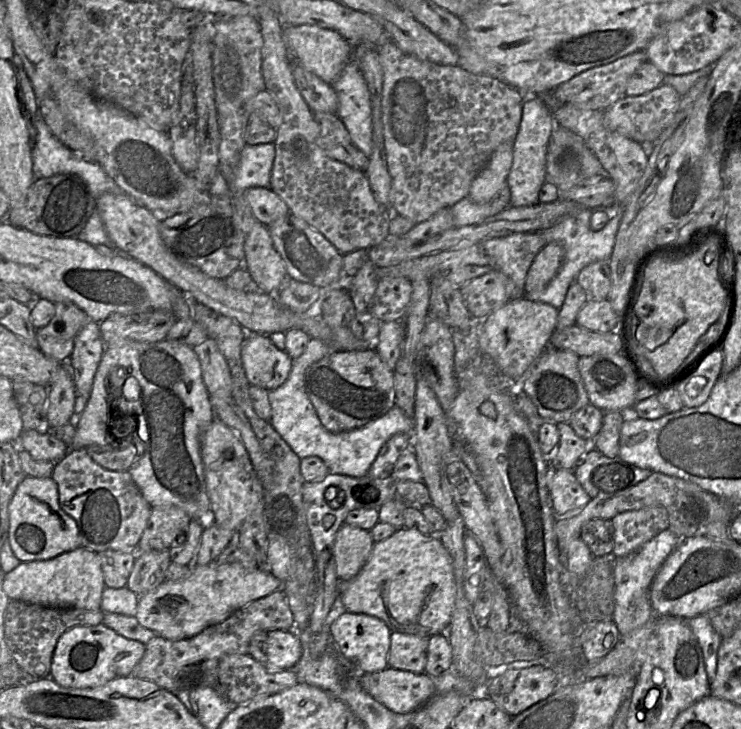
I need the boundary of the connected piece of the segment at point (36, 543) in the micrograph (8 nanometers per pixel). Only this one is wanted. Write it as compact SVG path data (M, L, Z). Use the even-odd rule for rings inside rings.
M27 476L17 487L8 508L11 548L21 562L49 560L81 546L75 520L59 505L58 485L51 477Z

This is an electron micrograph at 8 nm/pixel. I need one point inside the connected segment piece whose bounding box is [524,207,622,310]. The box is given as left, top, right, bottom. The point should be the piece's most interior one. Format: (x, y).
(582, 245)

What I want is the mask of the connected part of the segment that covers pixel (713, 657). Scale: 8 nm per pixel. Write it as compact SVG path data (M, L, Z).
M698 615L690 619L684 619L697 638L703 652L705 669L709 683L717 672L717 653L722 638L712 626L706 615Z

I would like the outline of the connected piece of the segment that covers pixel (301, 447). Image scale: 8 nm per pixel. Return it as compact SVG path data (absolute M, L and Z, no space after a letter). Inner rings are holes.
M310 338L303 354L292 360L292 367L287 380L278 388L269 391L271 404L269 423L300 459L318 456L324 461L330 473L362 477L369 471L382 446L393 435L397 433L410 435L412 446L413 418L407 416L397 405L394 405L386 414L364 427L339 433L328 431L322 425L307 395L304 376L310 365L334 350L324 341Z

